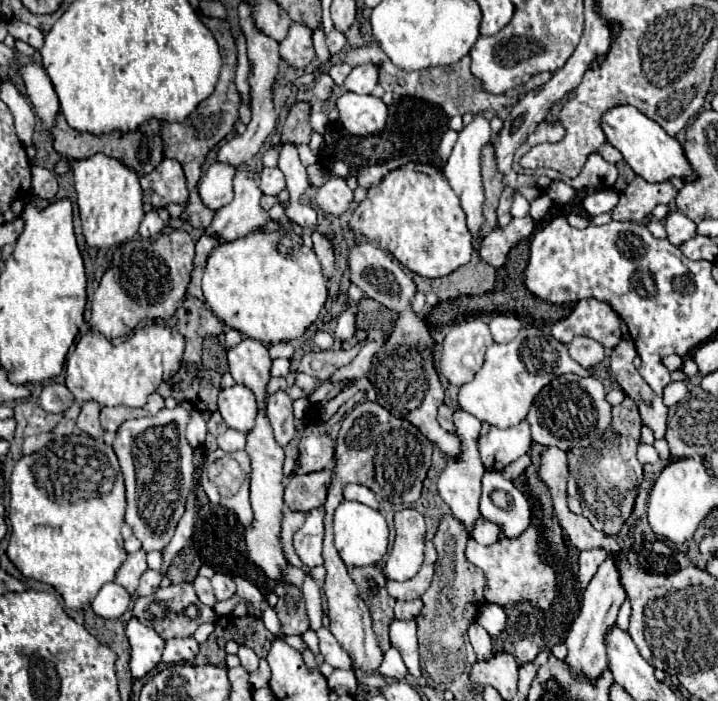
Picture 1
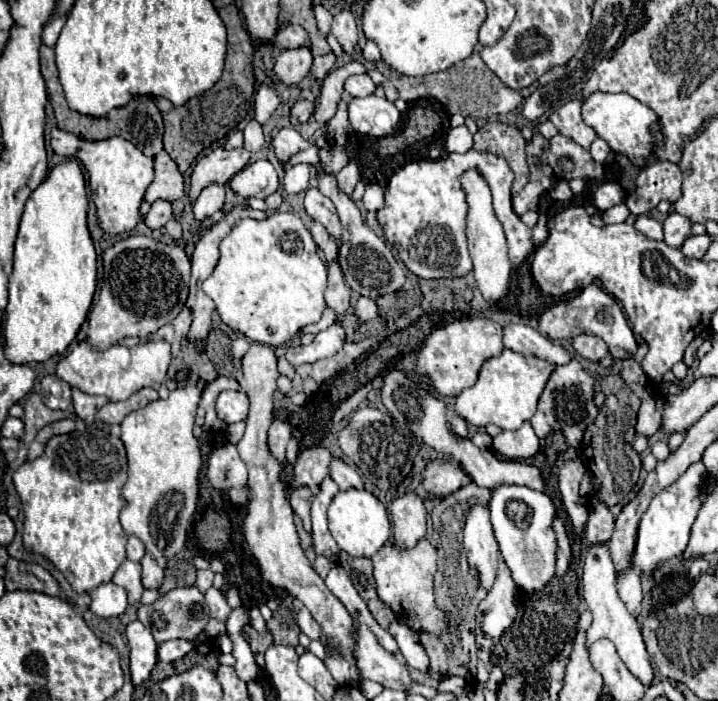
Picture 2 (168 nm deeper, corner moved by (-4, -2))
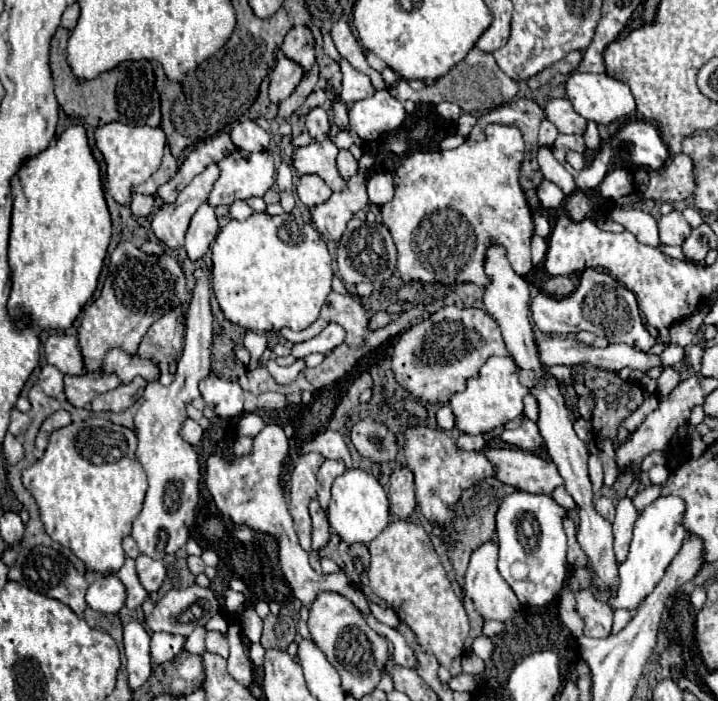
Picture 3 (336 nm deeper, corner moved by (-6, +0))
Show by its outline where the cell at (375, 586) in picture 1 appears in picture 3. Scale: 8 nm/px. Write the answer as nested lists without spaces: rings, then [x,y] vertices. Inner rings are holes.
[[[333,532],[331,534],[331,538],[329,538],[329,542],[327,542],[327,546],[325,546],[325,550],[327,550],[327,558],[331,558],[333,562],[337,562],[339,564],[339,568],[345,572],[345,574],[349,574],[349,578],[353,578],[353,582],[357,582],[357,586],[359,586],[359,590],[371,600],[371,602],[375,602],[375,604],[383,604],[383,606],[387,606],[381,598],[377,598],[373,592],[371,592],[371,588],[369,588],[369,578],[367,578],[367,570],[369,570],[369,550],[367,550],[367,546],[363,546],[363,544],[353,544],[353,546],[349,546],[349,544],[345,544],[345,542],[341,542],[341,538]]]

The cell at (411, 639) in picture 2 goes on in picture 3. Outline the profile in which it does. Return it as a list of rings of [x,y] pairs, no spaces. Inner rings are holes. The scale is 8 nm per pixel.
[[[369,602],[369,606],[371,606],[373,616],[375,616],[379,622],[383,622],[383,624],[387,624],[387,626],[391,626],[391,628],[397,628],[397,626],[399,626],[399,618],[397,618],[397,614],[395,614],[391,608],[379,608],[379,606],[373,604],[373,602]]]

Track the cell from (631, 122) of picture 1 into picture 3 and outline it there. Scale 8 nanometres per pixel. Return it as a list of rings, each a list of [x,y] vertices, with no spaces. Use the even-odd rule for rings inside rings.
[[[573,74],[567,78],[565,86],[567,86],[567,98],[571,100],[575,112],[585,120],[593,120],[595,124],[607,126],[637,110],[635,96],[629,90],[629,86],[625,86],[623,82],[617,82],[607,74]]]

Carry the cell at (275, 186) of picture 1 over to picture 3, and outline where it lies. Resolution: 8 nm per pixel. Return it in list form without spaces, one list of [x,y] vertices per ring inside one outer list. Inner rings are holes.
[[[235,150],[233,154],[225,156],[219,162],[219,166],[221,166],[221,178],[215,182],[209,194],[209,204],[213,206],[233,204],[235,200],[245,200],[251,196],[263,196],[275,184],[275,164],[273,164],[273,156],[267,150],[263,152]]]

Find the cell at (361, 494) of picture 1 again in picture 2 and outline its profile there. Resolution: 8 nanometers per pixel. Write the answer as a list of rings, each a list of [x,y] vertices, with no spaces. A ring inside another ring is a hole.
[[[333,456],[331,460],[331,466],[329,466],[329,474],[331,478],[339,484],[341,490],[347,490],[347,488],[363,488],[363,478],[359,474],[359,470],[347,462],[343,462],[341,458]]]

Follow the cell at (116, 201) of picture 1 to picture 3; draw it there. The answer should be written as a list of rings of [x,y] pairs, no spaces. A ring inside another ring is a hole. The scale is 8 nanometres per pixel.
[[[111,122],[95,130],[95,146],[103,154],[103,160],[107,164],[107,186],[117,204],[129,206],[131,204],[131,190],[133,186],[143,184],[151,178],[151,174],[157,172],[163,150],[165,150],[165,134],[161,128],[153,130],[149,126],[129,128],[121,122]]]

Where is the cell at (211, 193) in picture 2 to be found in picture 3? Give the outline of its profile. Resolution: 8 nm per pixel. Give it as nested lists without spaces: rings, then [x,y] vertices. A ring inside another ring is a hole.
[[[203,202],[199,210],[193,214],[187,236],[185,236],[185,250],[191,260],[199,260],[211,246],[219,232],[219,222],[215,208],[209,202]]]

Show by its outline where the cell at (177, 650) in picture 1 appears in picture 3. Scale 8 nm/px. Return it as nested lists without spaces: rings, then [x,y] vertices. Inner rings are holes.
[[[153,634],[151,638],[151,660],[155,664],[163,664],[173,660],[185,644],[185,636],[179,634]]]

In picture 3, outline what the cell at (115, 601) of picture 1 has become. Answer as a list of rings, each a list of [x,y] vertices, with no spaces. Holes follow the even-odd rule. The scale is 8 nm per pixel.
[[[117,576],[95,578],[85,596],[89,608],[103,614],[117,614],[125,606],[125,586]]]

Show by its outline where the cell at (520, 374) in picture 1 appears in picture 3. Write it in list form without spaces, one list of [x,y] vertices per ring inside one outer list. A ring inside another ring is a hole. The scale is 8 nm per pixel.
[[[511,356],[489,358],[479,370],[479,378],[467,382],[463,392],[453,394],[449,406],[457,420],[457,430],[467,434],[485,434],[493,428],[499,428],[519,416],[523,416],[523,398],[529,394],[529,388],[519,382],[519,368]]]

